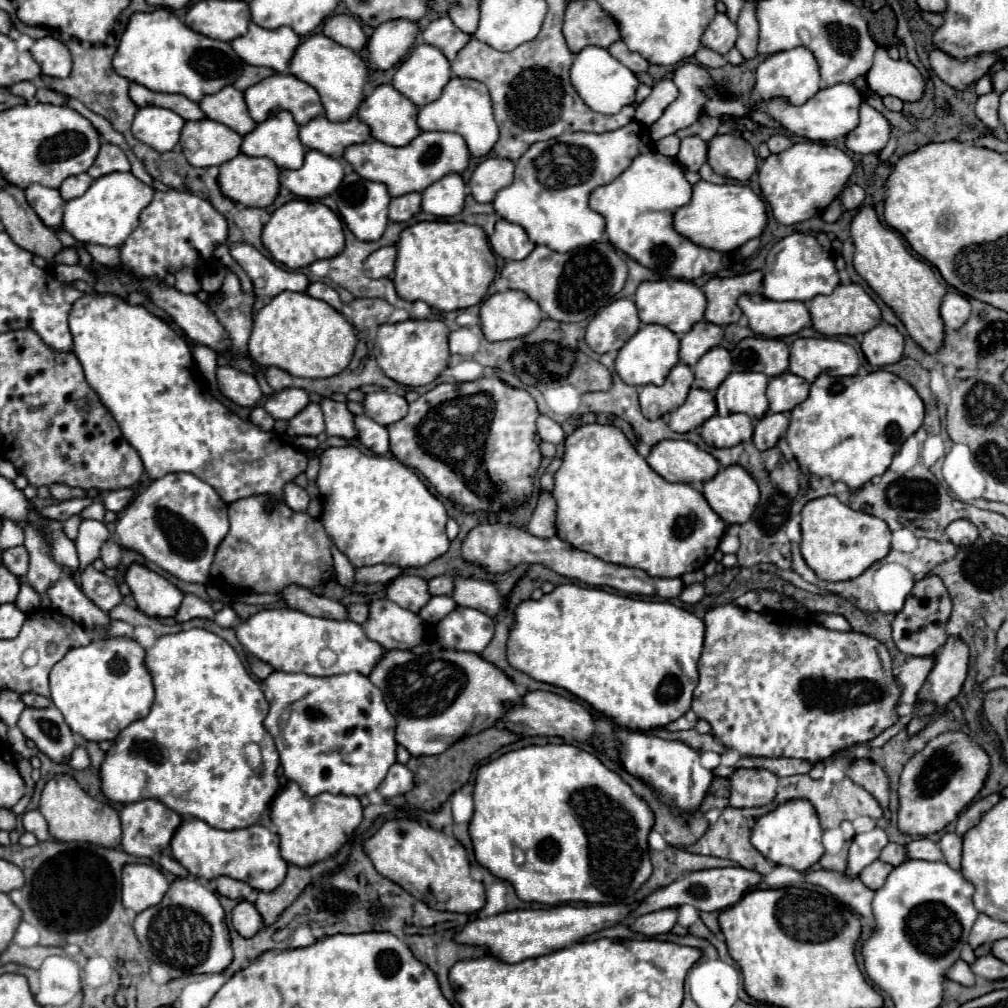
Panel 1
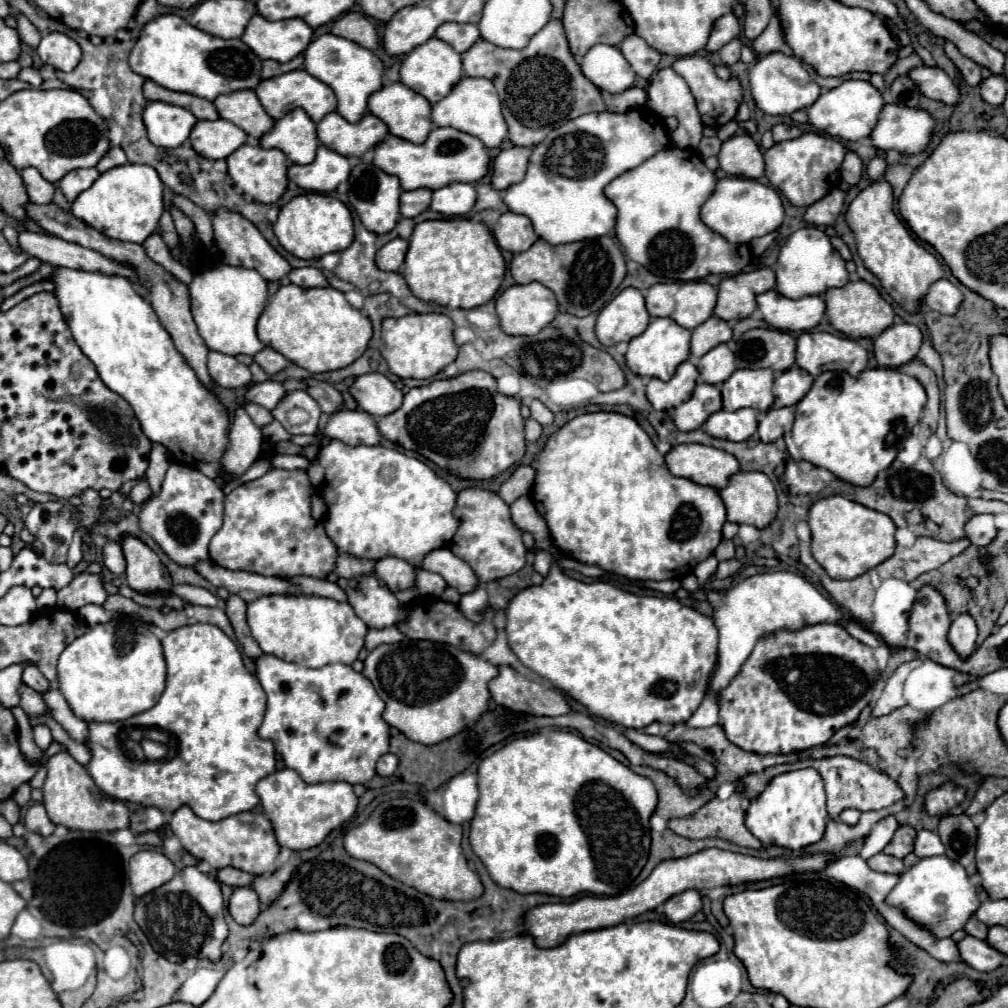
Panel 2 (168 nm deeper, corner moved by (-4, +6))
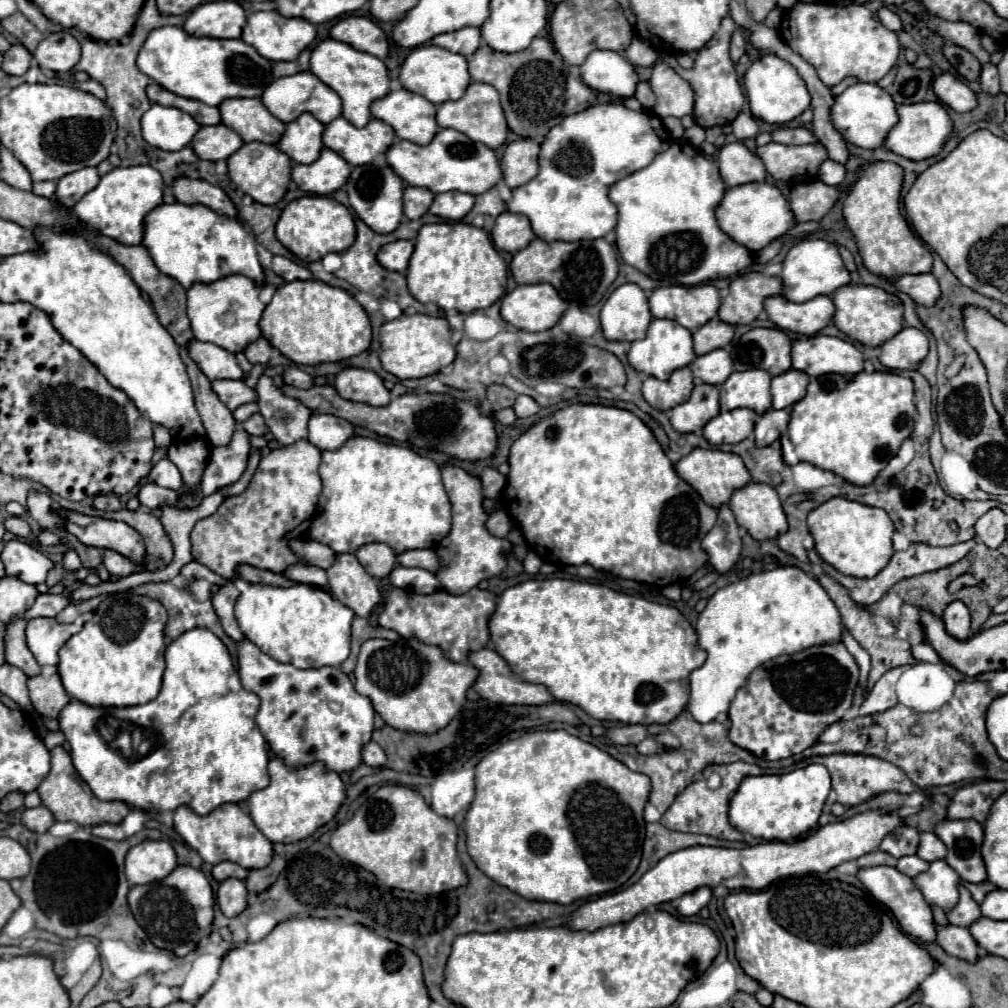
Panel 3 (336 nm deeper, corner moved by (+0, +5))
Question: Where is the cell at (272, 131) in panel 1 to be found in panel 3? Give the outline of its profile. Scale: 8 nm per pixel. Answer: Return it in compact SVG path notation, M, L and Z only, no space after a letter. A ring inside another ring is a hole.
M300 114L294 122L286 124L286 130L276 148L298 164L312 164L322 150L322 130L324 124L318 122L312 114Z

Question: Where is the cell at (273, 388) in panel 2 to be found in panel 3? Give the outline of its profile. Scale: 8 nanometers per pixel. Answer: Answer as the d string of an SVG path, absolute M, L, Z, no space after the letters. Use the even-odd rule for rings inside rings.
M220 380L220 382L212 382L212 390L216 390L216 394L220 396L220 400L230 410L236 410L242 404L258 400L256 390L250 388L250 386L246 386L244 380Z

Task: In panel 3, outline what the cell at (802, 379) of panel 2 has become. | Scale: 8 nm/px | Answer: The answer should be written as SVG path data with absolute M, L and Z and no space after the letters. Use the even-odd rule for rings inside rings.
M790 368L784 374L772 378L772 406L790 408L800 398L804 398L808 386L808 374Z

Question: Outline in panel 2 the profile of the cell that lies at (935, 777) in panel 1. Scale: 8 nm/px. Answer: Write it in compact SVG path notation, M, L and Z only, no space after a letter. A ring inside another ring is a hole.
M952 783L942 785L940 789L934 789L926 797L926 811L930 815L944 815L964 799L964 789L956 787Z

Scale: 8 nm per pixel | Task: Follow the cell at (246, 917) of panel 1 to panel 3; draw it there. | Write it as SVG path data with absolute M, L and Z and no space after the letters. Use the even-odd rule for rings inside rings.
M228 878L228 882L222 882L216 896L218 896L220 910L228 918L234 918L234 916L242 914L248 906L248 902L246 902L248 890L246 890L244 882L238 880L238 878Z

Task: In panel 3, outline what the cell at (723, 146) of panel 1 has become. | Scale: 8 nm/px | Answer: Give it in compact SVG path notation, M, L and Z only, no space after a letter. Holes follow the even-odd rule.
M732 142L722 146L716 162L726 186L738 186L746 182L764 182L766 178L764 164L742 142Z

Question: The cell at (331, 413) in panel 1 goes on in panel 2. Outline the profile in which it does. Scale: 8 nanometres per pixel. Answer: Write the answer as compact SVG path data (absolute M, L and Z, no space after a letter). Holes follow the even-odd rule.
M306 379L304 381L308 385L308 395L316 399L316 403L320 405L320 409L328 415L332 415L334 411L342 409L342 395L326 381L316 381L316 379Z

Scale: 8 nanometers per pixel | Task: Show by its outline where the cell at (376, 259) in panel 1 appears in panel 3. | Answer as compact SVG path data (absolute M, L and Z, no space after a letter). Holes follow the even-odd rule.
M396 240L396 242L390 242L388 246L382 246L376 258L386 270L404 272L408 268L408 260L412 256L412 250L414 250L412 240Z

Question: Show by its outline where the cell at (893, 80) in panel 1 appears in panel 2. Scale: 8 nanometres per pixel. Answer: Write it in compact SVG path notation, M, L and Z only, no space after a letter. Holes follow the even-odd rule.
M916 67L908 73L918 89L934 99L934 101L942 101L946 105L958 105L960 103L960 91L956 87L956 83L940 69L940 67Z

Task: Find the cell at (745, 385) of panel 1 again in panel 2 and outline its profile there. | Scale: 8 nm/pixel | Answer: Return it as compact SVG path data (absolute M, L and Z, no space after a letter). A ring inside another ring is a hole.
M738 369L720 385L724 411L736 411L742 407L768 411L774 403L772 383L772 369Z

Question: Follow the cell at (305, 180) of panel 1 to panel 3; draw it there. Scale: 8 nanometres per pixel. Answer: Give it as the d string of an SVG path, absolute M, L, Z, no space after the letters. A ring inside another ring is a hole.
M322 148L316 162L294 164L292 180L304 192L326 196L336 192L340 186L344 186L350 170L352 168L348 166L348 162L344 162L344 158L340 158L336 152L328 148Z

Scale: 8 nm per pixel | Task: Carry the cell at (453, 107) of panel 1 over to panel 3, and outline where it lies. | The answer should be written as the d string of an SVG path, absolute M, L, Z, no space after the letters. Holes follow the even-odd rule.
M472 82L466 88L462 98L440 104L436 108L436 122L438 122L440 128L454 128L454 130L466 134L470 140L486 144L488 148L502 146L506 136L508 136L508 126L506 126L506 120L504 120L504 114L502 114L500 96L498 96L496 88L490 86L490 84Z

